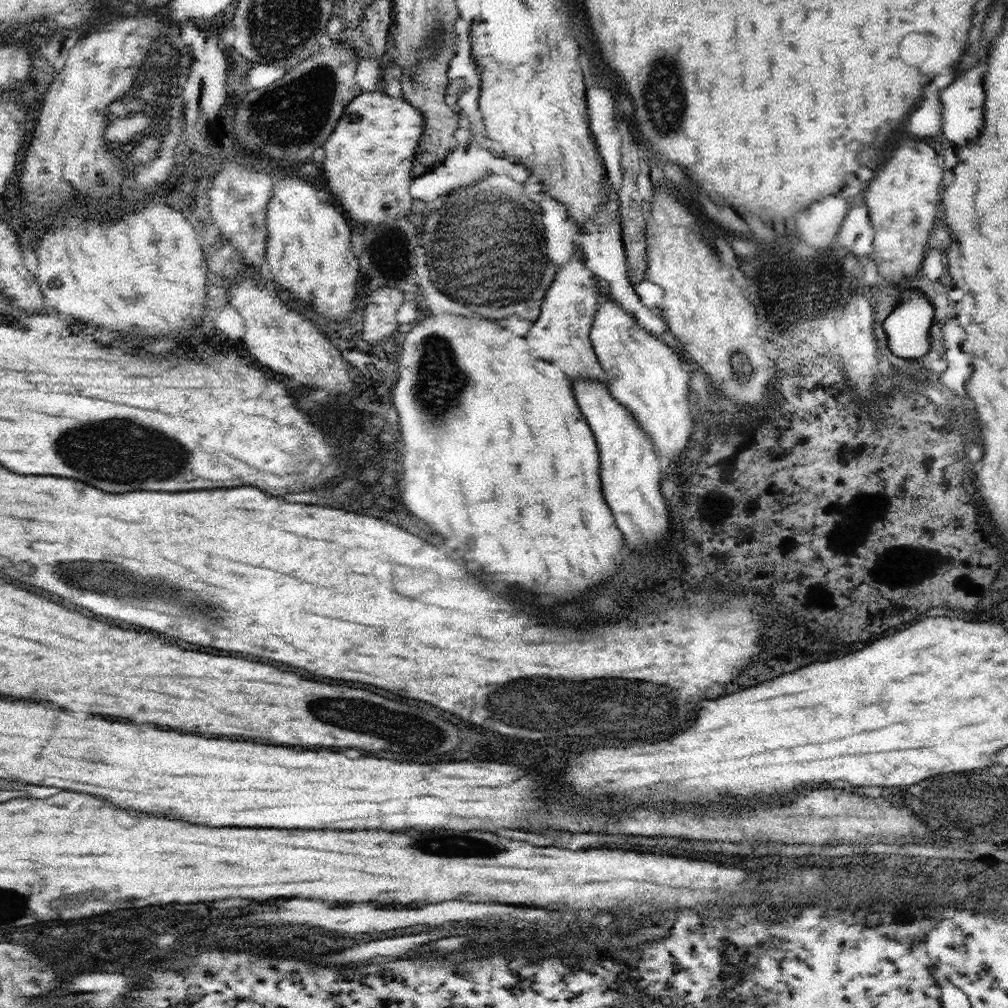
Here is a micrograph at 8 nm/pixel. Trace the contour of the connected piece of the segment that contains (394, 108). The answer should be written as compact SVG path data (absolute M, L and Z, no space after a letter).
M361 92L357 98L353 98L339 118L335 130L331 136L323 142L325 160L323 160L323 174L327 180L327 186L331 194L335 196L335 202L341 206L343 214L353 222L367 222L363 226L381 224L387 218L401 218L411 214L411 202L409 196L409 184L411 184L411 156L415 152L417 140L423 130L423 116L415 106L411 106L403 96L393 98L385 92Z

